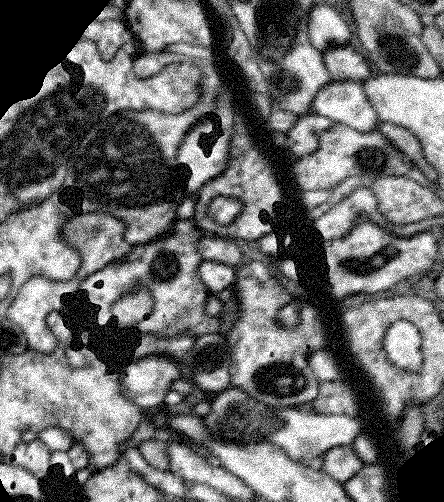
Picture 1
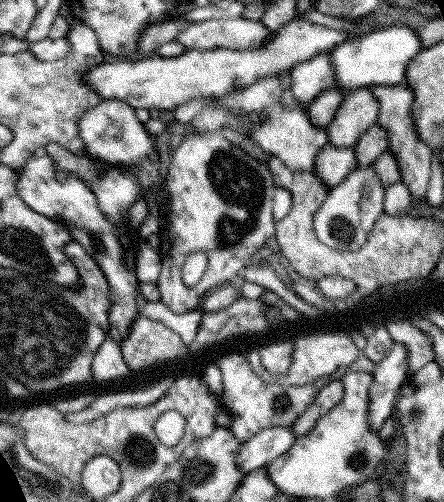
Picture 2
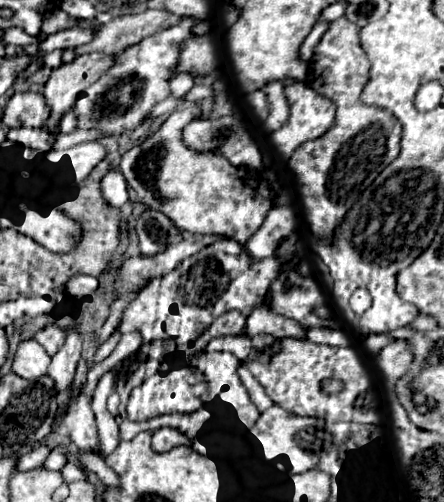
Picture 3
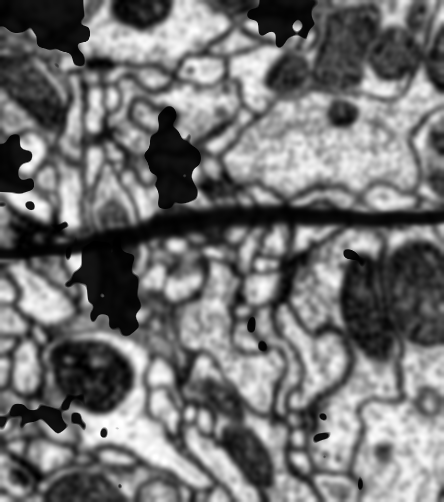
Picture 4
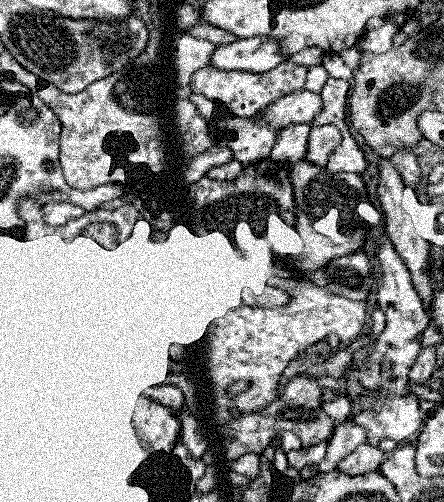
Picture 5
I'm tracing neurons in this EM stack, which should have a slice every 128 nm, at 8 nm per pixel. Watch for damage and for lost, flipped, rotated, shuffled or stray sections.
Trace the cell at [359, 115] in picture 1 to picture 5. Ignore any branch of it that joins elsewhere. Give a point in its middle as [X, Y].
[260, 54]

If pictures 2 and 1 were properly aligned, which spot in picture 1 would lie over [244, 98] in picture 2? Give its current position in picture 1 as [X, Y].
[282, 442]

